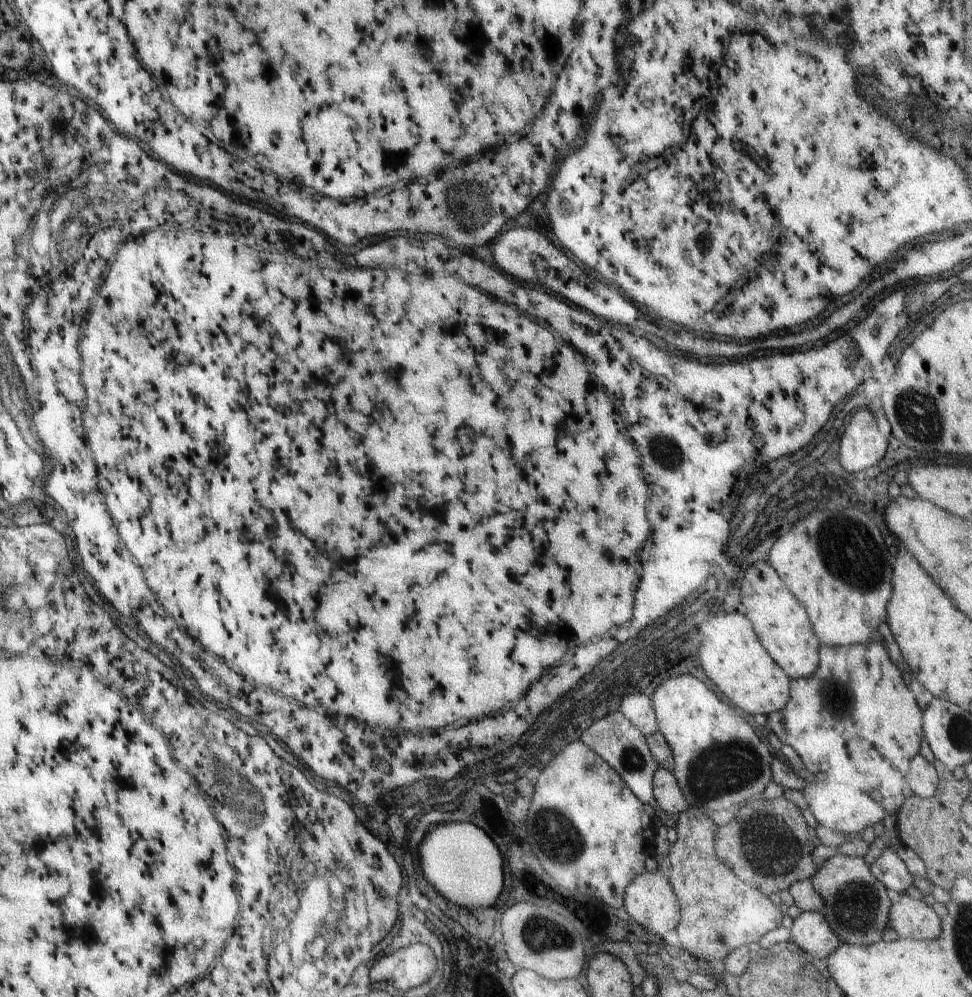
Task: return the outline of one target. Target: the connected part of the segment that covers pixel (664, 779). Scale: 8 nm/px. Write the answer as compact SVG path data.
M657 767L652 776L652 797L655 806L670 815L678 815L690 805L677 786L671 771Z

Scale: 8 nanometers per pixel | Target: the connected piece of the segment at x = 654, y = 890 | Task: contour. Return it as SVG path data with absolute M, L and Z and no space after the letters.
M657 869L654 872L644 870L627 884L622 894L622 906L635 924L659 938L676 927L680 915L669 881Z

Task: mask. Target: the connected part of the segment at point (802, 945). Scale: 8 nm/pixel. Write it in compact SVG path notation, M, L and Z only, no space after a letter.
M803 911L792 918L789 941L804 953L825 960L839 945L836 934L819 911Z

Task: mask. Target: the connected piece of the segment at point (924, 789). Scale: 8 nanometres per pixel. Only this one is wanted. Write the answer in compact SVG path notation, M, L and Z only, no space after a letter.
M921 755L911 758L908 766L908 787L920 797L930 797L935 794L938 785L936 764L929 763Z

